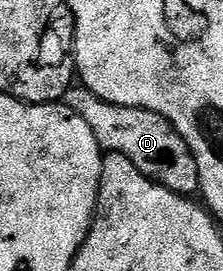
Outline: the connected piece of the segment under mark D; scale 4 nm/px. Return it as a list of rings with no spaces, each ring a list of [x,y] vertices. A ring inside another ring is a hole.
[[[73,86],[69,88],[60,102],[78,114],[78,116],[90,126],[101,151],[121,154],[121,156],[133,162],[141,174],[150,178],[156,184],[160,184],[163,188],[178,193],[180,196],[191,197],[199,191],[200,179],[198,178],[196,161],[194,161],[193,156],[189,154],[188,147],[183,142],[181,136],[160,115],[136,107],[114,106],[105,100],[98,99],[88,88],[83,86]]]

